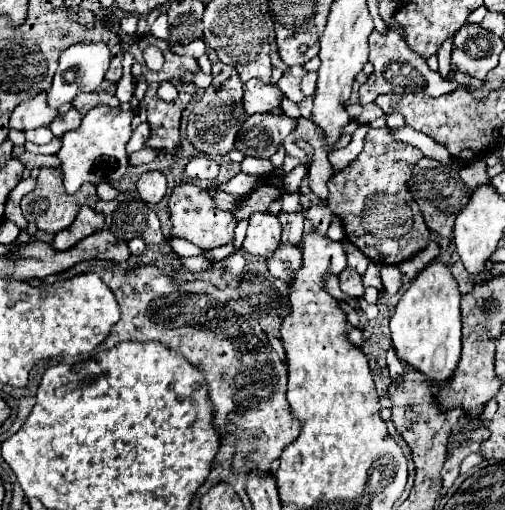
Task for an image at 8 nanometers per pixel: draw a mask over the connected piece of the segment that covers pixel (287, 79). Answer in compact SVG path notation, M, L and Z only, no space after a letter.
M298 65L298 67L286 67L284 75L282 75L280 81L278 81L278 87L284 91L284 95L286 95L288 99L296 101L296 103L304 101L304 93L298 91L298 85L300 85L300 81L302 81L304 75L306 75L306 69L300 67L300 65Z

